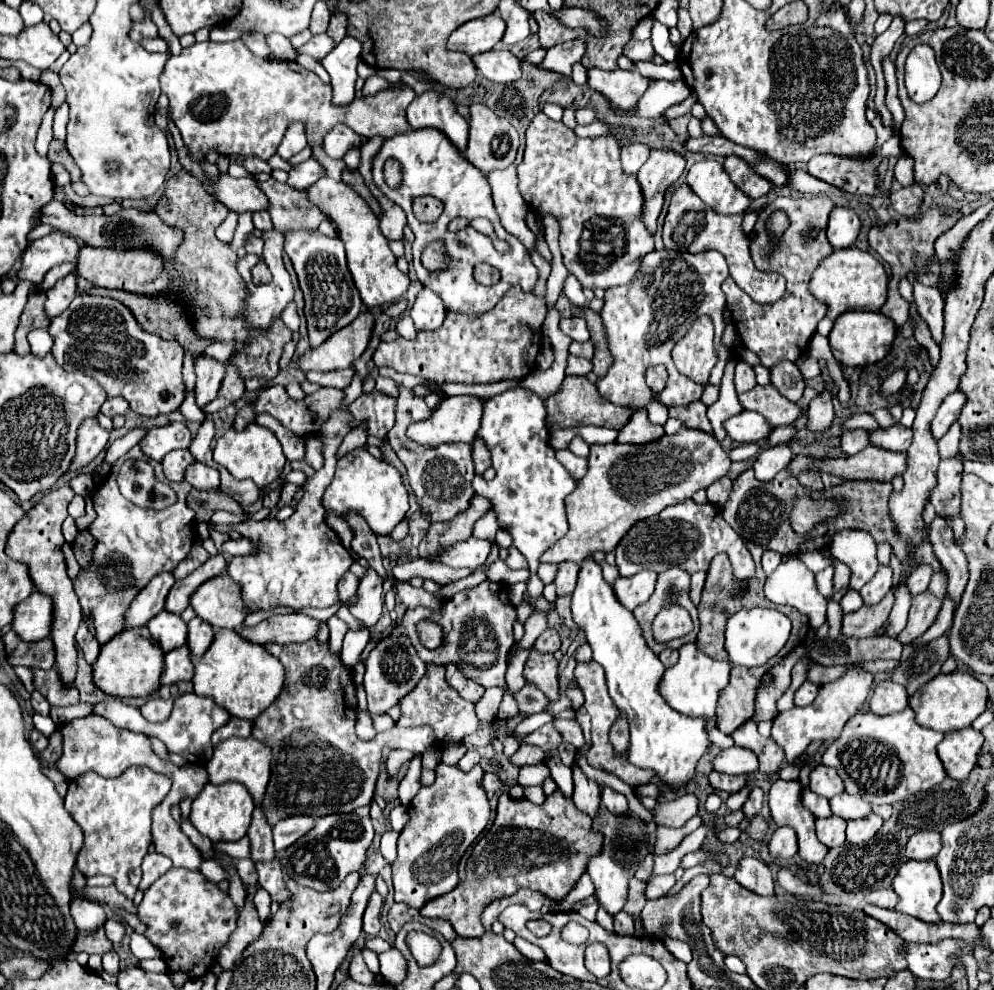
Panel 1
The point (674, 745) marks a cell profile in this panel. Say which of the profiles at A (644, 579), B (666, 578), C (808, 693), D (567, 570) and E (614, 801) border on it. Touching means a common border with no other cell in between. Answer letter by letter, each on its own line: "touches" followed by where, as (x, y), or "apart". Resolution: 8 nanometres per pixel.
A: touches (619, 600)
B: touches (643, 635)
C: apart
D: touches (577, 578)
E: apart

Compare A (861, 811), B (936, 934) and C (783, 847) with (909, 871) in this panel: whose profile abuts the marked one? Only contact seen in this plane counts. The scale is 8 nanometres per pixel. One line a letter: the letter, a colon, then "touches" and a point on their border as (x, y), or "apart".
A: apart
B: touches (915, 917)
C: apart

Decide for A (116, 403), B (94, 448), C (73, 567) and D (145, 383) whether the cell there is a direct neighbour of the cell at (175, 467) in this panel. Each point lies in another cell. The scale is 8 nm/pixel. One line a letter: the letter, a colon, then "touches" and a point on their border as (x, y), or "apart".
A: apart
B: apart
C: apart
D: apart

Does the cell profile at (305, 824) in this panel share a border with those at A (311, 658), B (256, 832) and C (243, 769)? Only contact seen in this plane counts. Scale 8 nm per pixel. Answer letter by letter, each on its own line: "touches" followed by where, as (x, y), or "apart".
A: touches (295, 814)
B: touches (272, 841)
C: apart

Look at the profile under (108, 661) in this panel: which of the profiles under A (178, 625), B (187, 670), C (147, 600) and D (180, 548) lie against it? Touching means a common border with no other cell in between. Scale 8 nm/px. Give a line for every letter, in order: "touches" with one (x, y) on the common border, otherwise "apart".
A: touches (155, 639)
B: touches (163, 668)
C: touches (134, 628)
D: touches (111, 638)

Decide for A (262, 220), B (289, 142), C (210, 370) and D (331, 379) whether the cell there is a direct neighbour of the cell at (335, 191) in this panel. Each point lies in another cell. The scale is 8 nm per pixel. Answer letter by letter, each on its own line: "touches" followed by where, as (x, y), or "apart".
A: apart
B: apart
C: apart
D: apart

